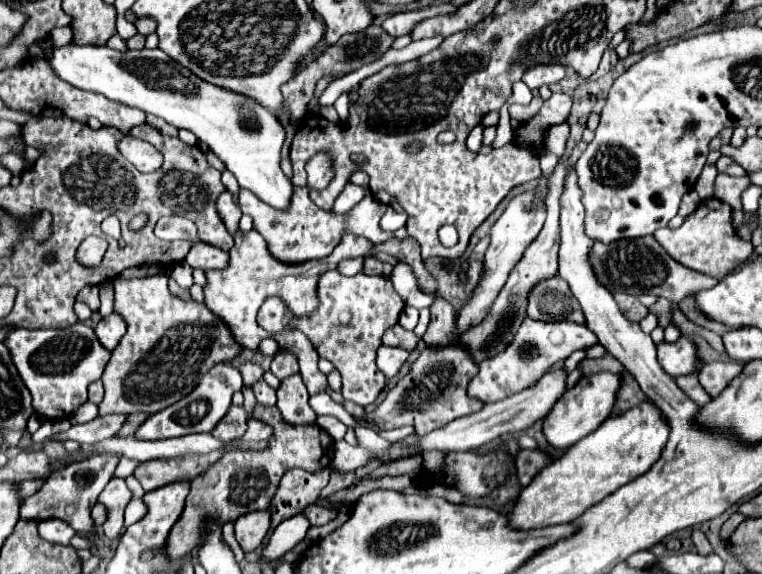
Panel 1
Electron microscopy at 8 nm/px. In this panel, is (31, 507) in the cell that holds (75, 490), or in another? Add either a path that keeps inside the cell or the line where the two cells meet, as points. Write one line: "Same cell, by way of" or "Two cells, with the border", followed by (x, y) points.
Same cell, by way of (54, 501)

